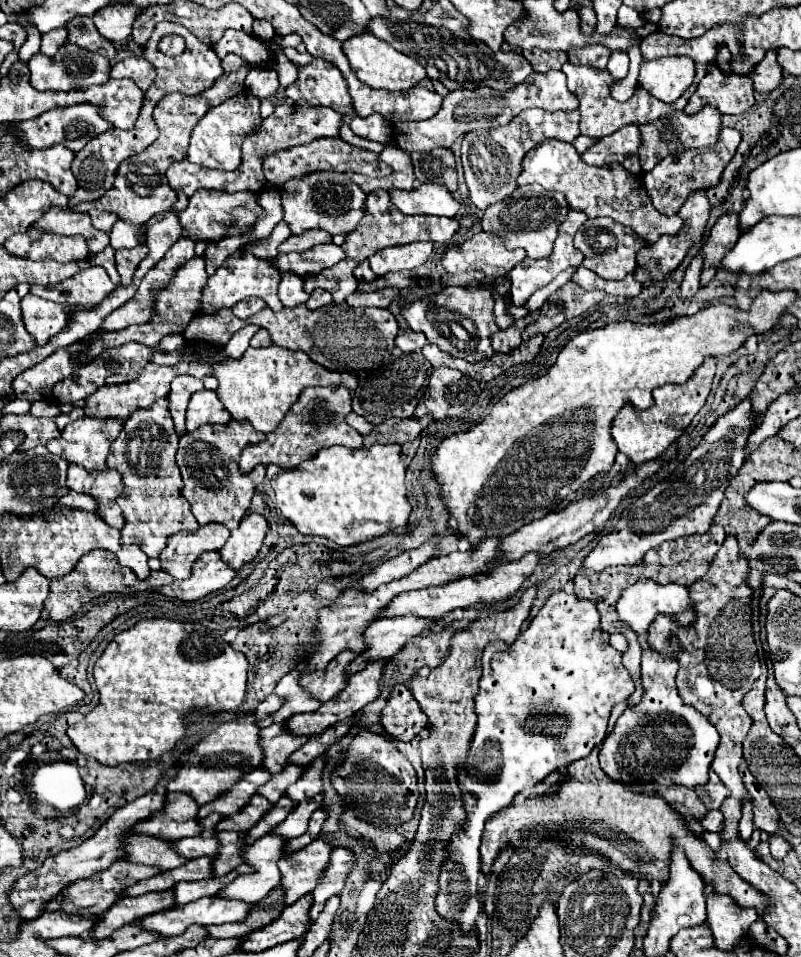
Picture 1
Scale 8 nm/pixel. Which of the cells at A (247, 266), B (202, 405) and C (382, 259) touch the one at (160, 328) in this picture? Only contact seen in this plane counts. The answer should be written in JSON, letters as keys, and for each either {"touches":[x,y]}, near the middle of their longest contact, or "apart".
{"A":{"touches":[201,294]},"B":"apart","C":"apart"}

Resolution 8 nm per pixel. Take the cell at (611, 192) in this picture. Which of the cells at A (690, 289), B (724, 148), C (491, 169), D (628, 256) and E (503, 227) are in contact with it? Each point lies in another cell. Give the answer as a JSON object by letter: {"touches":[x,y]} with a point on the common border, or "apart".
{"A":"apart","B":{"touches":[652,202]},"C":{"touches":[534,147]},"D":{"touches":[622,224]},"E":{"touches":[549,189]}}

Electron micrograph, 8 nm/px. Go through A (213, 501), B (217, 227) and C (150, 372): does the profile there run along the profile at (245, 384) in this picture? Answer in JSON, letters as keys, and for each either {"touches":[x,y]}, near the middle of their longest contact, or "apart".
{"A":{"touches":[250,424]},"B":"apart","C":{"touches":[202,361]}}

